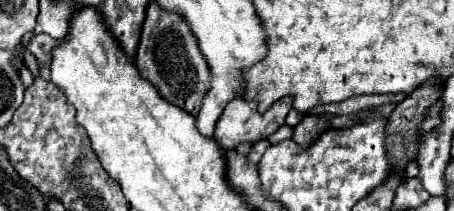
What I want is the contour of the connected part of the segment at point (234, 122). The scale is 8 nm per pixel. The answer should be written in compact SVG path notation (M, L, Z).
M236 98L228 102L224 114L216 124L214 138L226 150L234 148L240 142L258 142L274 134L286 120L294 98L282 98L274 102L264 114L258 112L258 106L252 100Z

